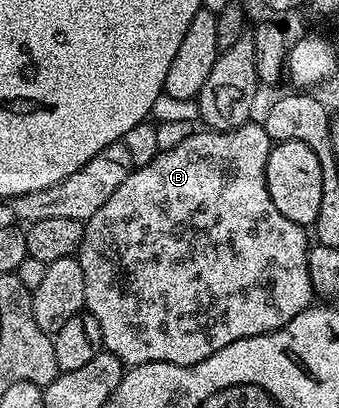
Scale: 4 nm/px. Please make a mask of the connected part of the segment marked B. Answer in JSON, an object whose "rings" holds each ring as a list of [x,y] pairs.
{"rings":[[[248,122],[237,130],[228,132],[196,130],[172,149],[159,151],[148,165],[132,170],[129,178],[125,178],[125,182],[121,182],[121,186],[117,186],[117,191],[109,197],[109,202],[105,202],[105,206],[101,206],[97,214],[85,221],[83,241],[77,253],[81,274],[85,274],[83,302],[86,311],[91,312],[93,318],[97,318],[97,326],[101,326],[104,349],[112,352],[123,365],[134,366],[149,362],[169,362],[181,366],[200,364],[202,360],[217,354],[217,350],[233,342],[266,332],[276,332],[293,318],[297,318],[297,314],[312,307],[313,293],[307,261],[308,229],[297,222],[289,222],[289,218],[285,218],[285,214],[281,214],[281,210],[273,206],[273,198],[269,198],[267,163],[272,147],[273,142],[262,124]]]}

